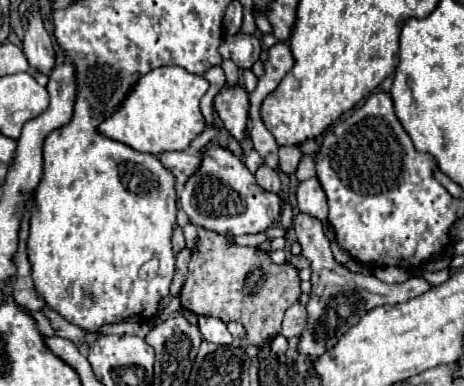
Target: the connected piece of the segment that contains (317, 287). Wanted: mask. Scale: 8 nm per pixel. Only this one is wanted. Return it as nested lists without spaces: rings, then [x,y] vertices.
[[[298,212],[294,216],[294,234],[296,240],[302,246],[302,254],[310,260],[312,264],[312,300],[306,304],[308,308],[308,326],[298,342],[298,352],[308,354],[308,356],[320,356],[324,350],[332,348],[336,340],[350,328],[354,326],[368,310],[384,304],[398,304],[406,302],[410,298],[416,298],[430,288],[434,288],[428,280],[422,276],[412,276],[410,280],[402,284],[384,284],[376,276],[364,276],[364,274],[352,274],[348,272],[342,264],[338,264],[330,252],[330,242],[322,232],[320,220]]]

